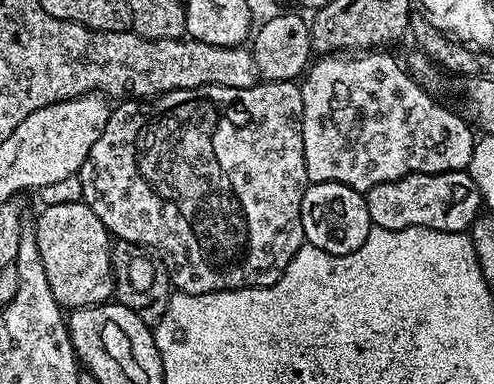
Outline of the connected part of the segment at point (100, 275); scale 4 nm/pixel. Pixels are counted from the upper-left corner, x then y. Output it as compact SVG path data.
M80 200L50 204L40 209L40 217L34 220L38 254L46 266L46 282L50 282L56 301L68 310L111 301L114 296L114 240L102 218L98 218L98 214L94 214L94 210Z

